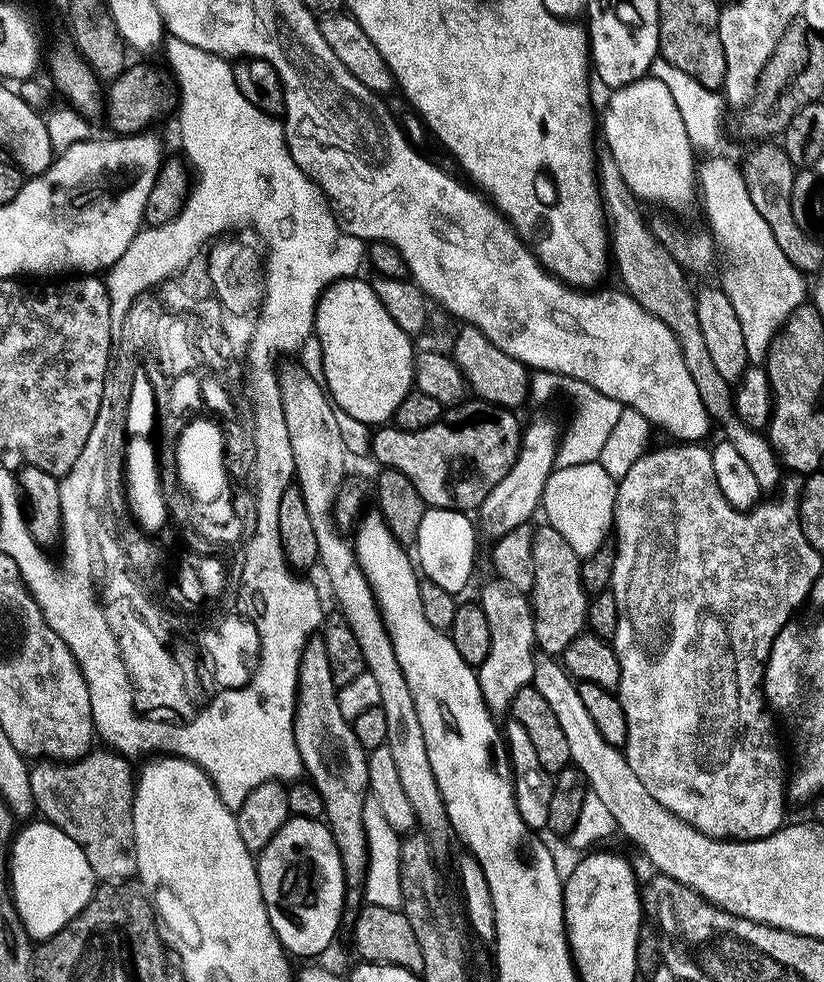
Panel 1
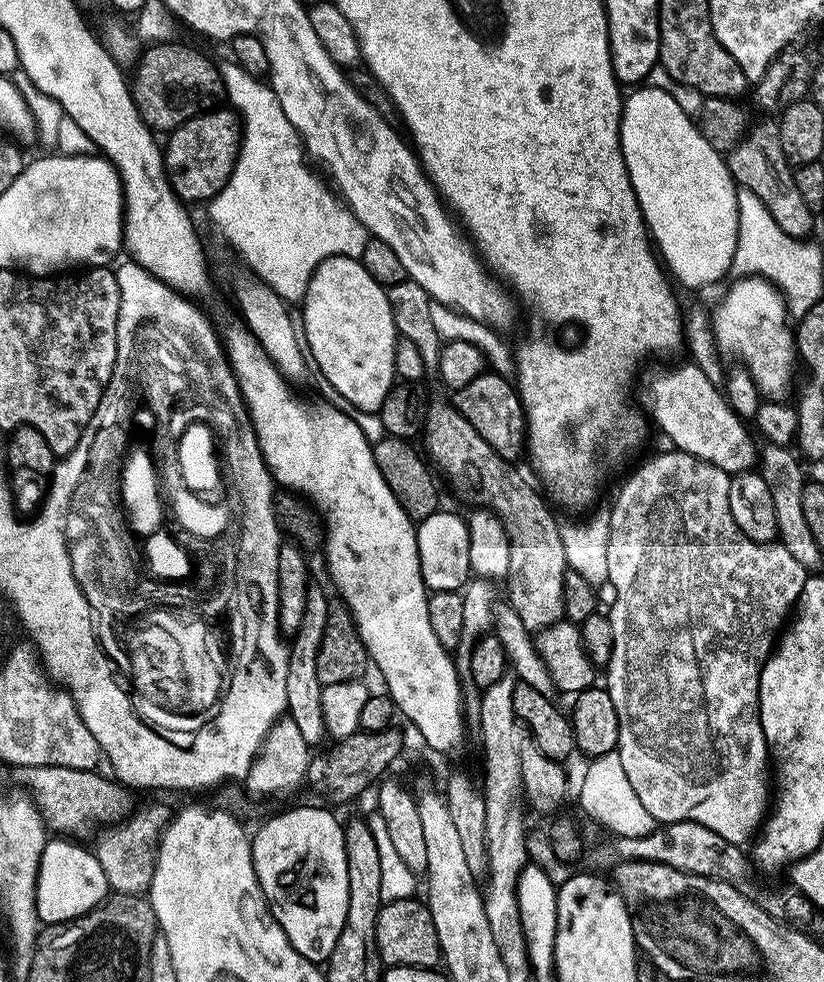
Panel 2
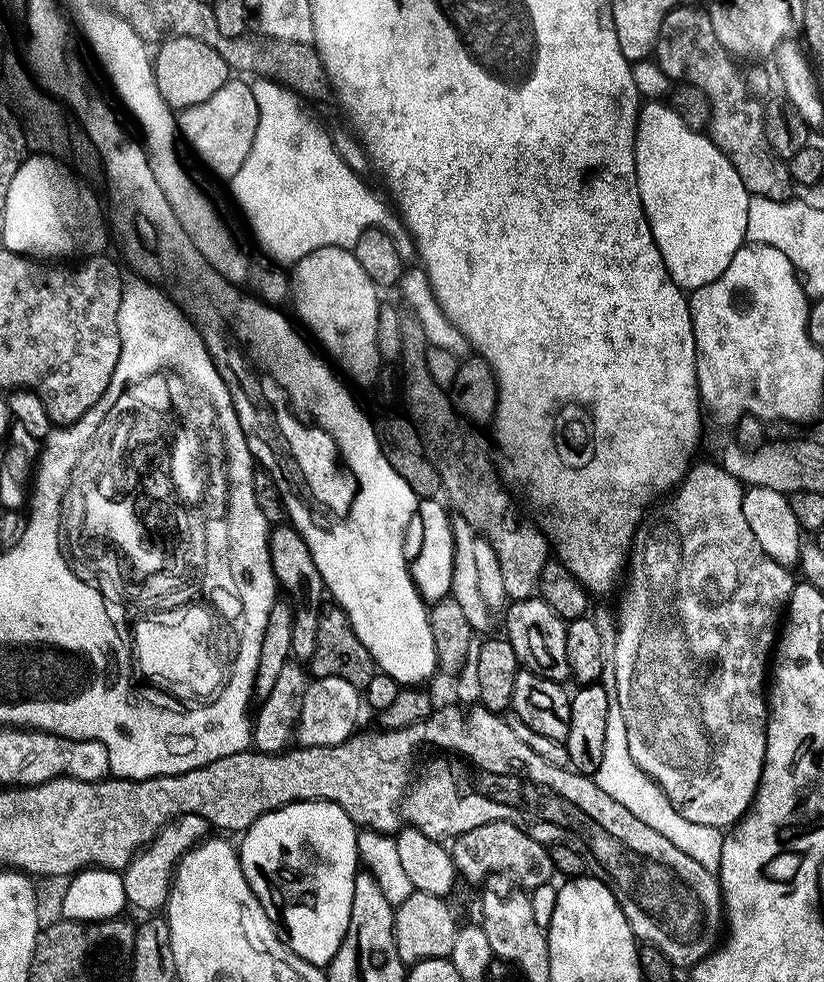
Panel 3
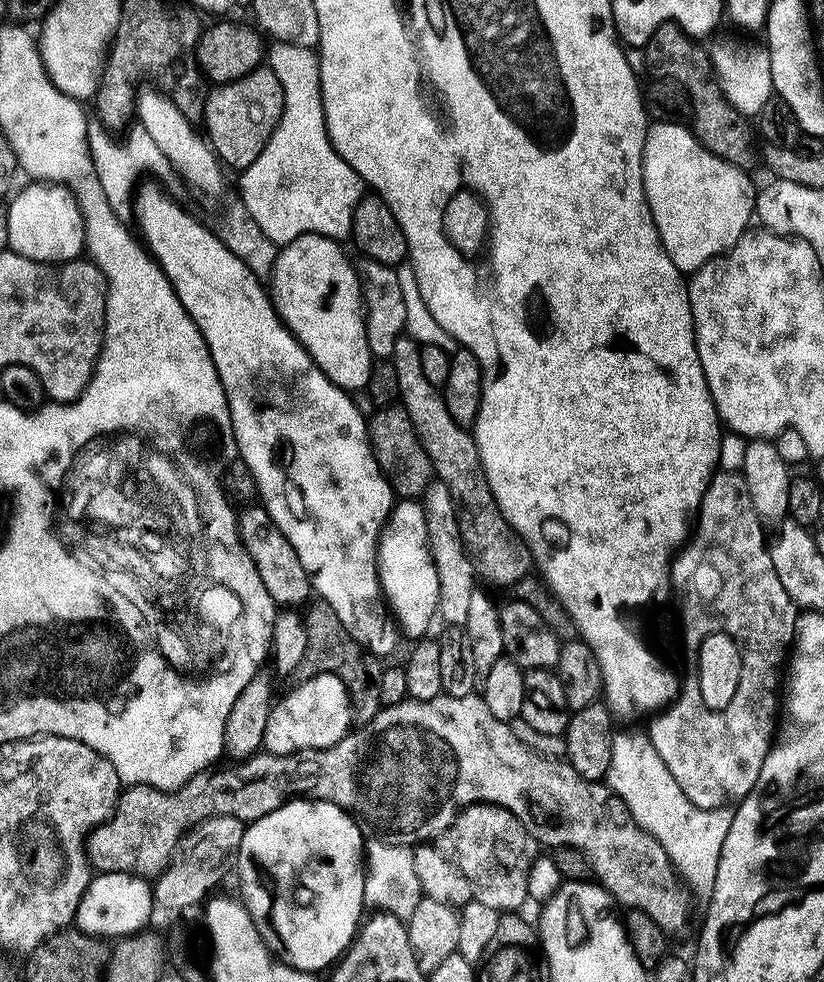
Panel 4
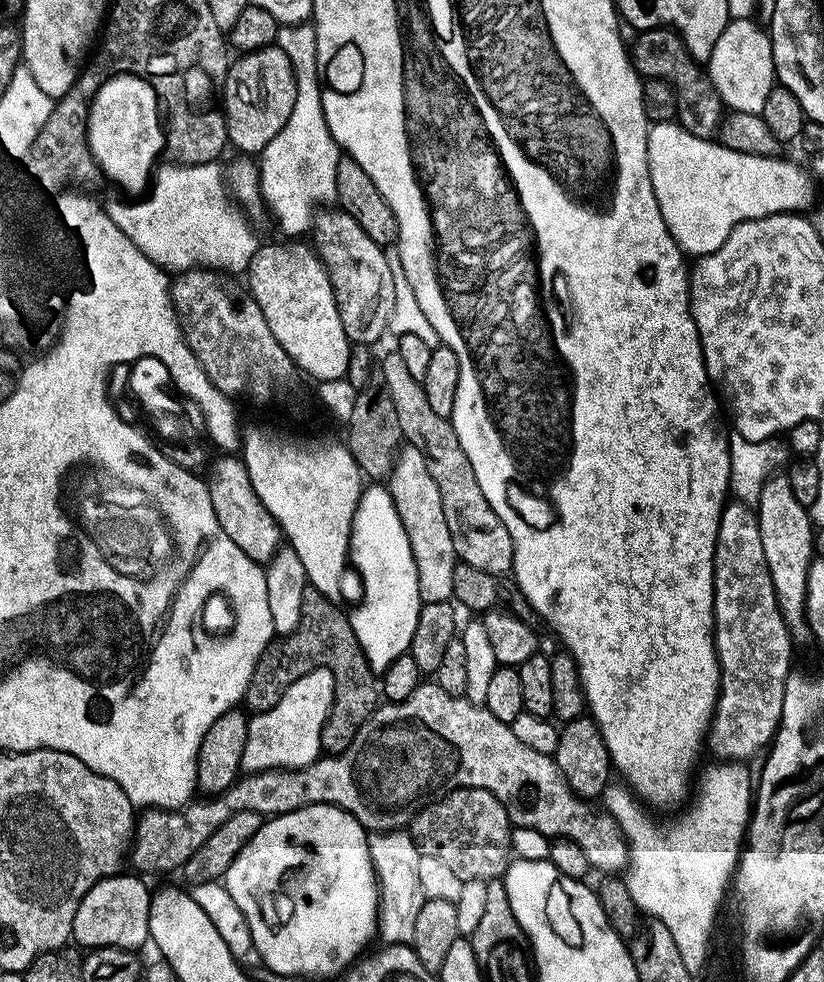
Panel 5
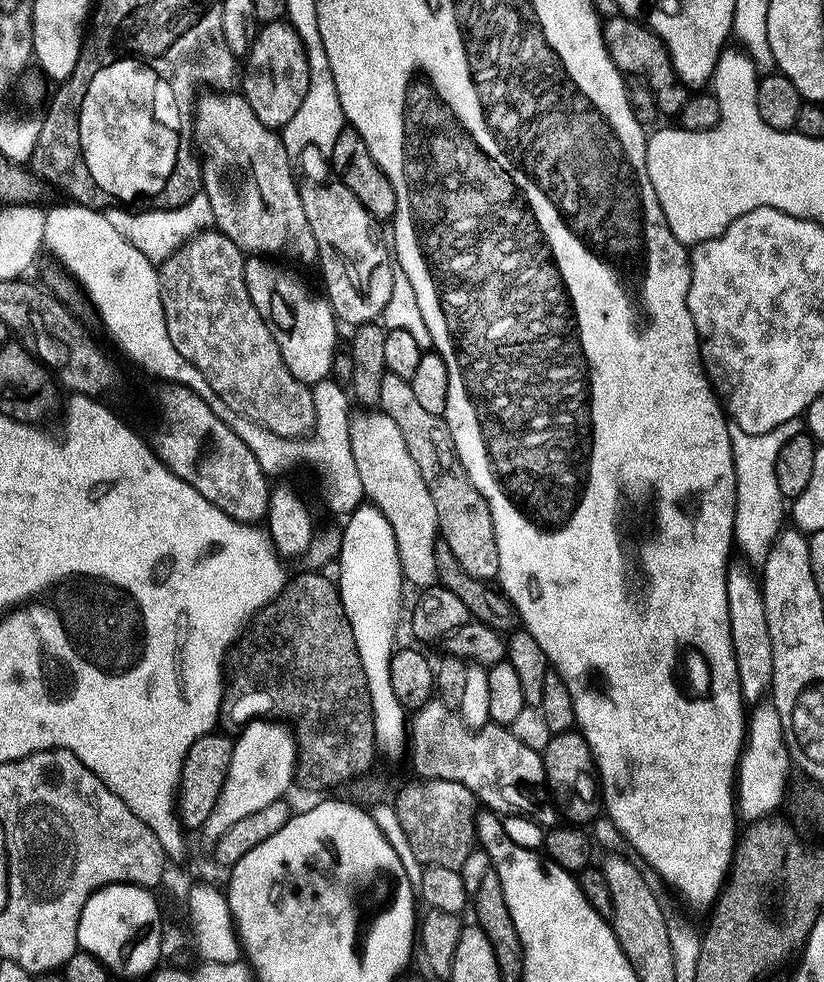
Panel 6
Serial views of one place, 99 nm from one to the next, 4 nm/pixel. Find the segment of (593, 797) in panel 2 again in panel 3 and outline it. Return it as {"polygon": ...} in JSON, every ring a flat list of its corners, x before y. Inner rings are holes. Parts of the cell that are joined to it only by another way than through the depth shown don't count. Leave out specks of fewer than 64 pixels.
{"polygon":[[614,702,610,706,610,722,606,722,606,755,602,758,602,766,596,771,594,779,603,792,614,802,626,806,626,810,630,810,634,818,650,826,650,830,658,830,663,836,670,838,670,842,674,842,678,850,689,854,690,858,694,858,706,870,719,873,725,833,719,828,695,825,679,816,660,791,656,781,637,766,630,754,630,734,626,730,623,703]]}

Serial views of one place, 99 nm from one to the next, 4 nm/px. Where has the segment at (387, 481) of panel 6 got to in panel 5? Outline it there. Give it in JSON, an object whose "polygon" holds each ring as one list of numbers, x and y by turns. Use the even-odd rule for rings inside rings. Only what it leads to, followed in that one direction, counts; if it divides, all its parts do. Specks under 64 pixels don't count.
{"polygon":[[401,447,395,460,396,465,392,468,392,500,400,515,402,531,412,542,420,575,420,593,425,604,449,603,455,594,454,574,458,560,453,555,454,538,450,534,450,522,446,522,442,490,438,490,438,482,434,482,428,472,428,459,424,456,423,447]]}

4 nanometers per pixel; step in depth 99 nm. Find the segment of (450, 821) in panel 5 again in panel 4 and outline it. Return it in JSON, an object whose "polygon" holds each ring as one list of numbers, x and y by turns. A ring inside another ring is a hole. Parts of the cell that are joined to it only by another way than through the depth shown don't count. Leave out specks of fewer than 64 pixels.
{"polygon":[[490,803,473,804,465,807,458,815,453,825,438,838,441,853,456,865,466,880,470,882,473,901,489,908,494,908,502,914,514,914,521,911,526,902,529,903,529,878,534,861,539,857,540,848,533,837,522,825,521,820,500,805]]}

